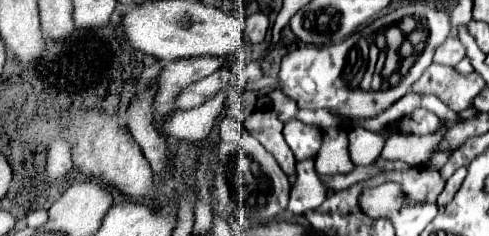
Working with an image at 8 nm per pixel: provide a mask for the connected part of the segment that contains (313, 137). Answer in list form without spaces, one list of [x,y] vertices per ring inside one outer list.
[[[292,120],[284,126],[284,138],[286,138],[286,144],[292,148],[296,162],[316,156],[320,144],[322,144],[322,132],[318,128],[306,126],[298,120]]]

